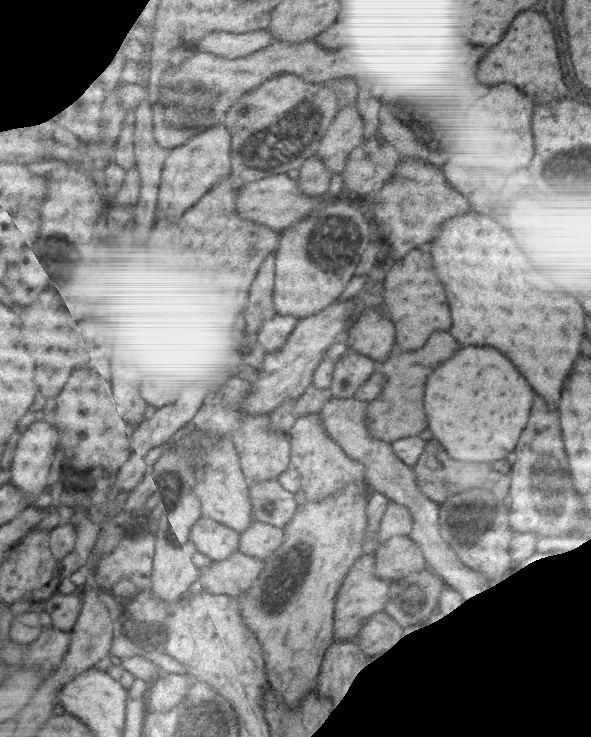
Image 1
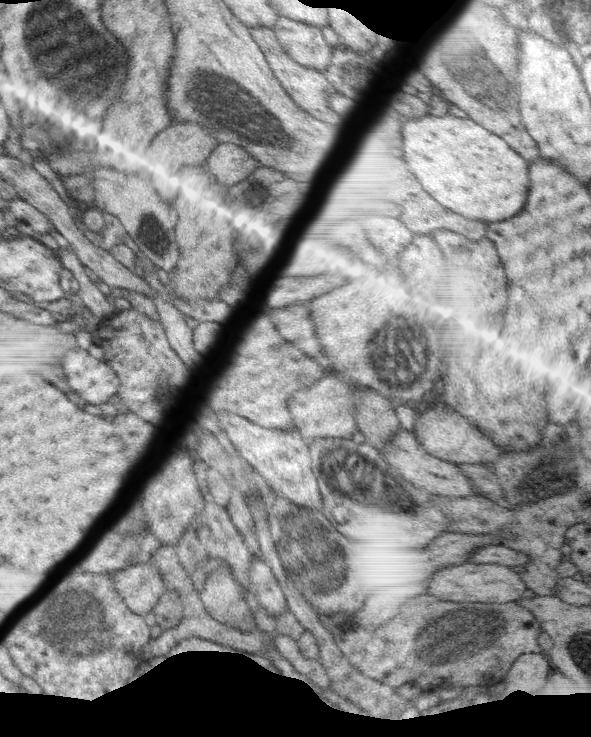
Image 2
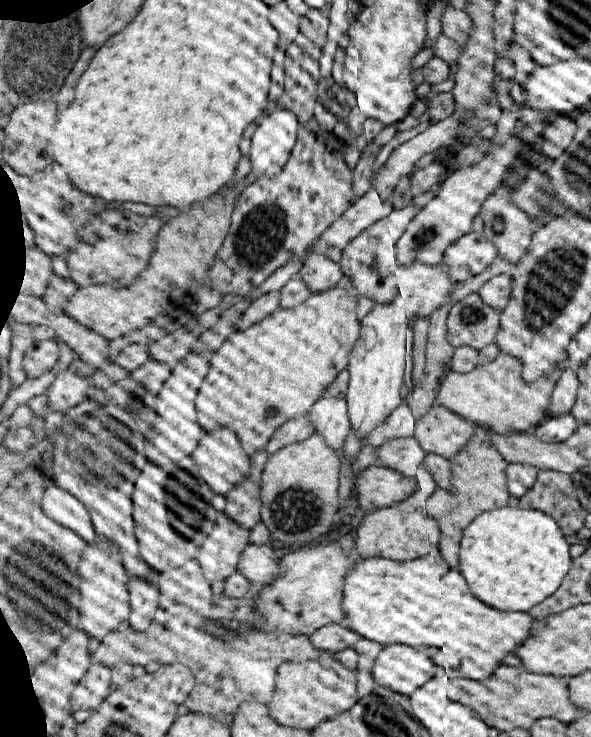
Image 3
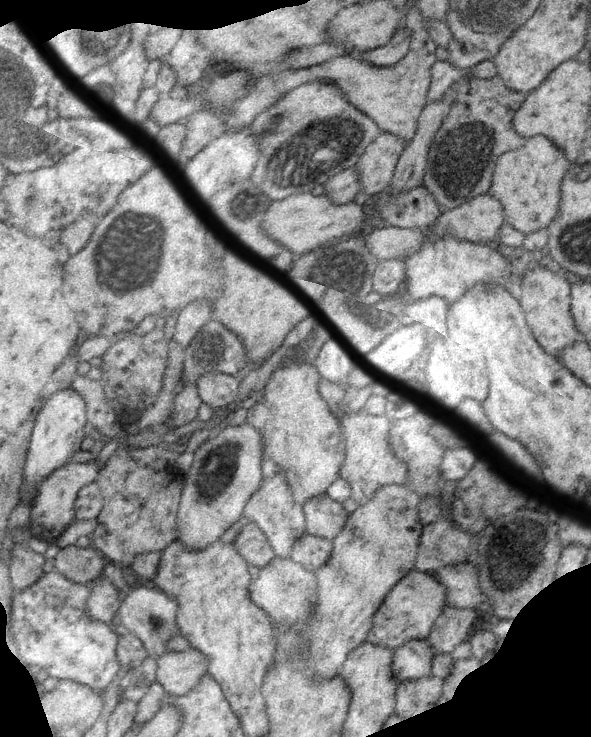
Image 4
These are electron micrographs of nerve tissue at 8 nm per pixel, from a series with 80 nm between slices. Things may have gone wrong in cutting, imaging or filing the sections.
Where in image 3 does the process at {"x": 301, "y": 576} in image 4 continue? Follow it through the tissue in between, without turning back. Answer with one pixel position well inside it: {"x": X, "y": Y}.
{"x": 503, "y": 223}

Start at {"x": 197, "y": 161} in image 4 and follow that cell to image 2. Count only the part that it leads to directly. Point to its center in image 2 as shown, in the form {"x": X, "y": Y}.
{"x": 284, "y": 463}

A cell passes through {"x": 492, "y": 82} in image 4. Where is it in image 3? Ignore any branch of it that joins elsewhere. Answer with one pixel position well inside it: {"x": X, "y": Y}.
{"x": 232, "y": 661}

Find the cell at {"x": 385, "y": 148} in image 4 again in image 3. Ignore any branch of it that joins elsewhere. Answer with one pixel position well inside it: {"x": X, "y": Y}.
{"x": 217, "y": 557}

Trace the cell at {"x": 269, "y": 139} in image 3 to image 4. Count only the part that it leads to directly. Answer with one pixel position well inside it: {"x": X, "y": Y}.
{"x": 57, "y": 433}

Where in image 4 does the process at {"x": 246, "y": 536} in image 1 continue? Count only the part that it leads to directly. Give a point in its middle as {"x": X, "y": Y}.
{"x": 311, "y": 551}

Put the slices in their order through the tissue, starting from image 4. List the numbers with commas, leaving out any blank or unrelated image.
4, 1, 2, 3

